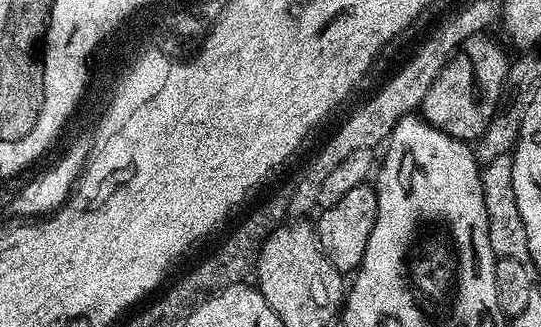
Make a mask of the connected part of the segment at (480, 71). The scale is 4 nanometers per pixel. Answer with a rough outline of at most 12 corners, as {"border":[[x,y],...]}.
{"border":[[470,37],[420,116],[477,142],[502,104],[511,57]]}

